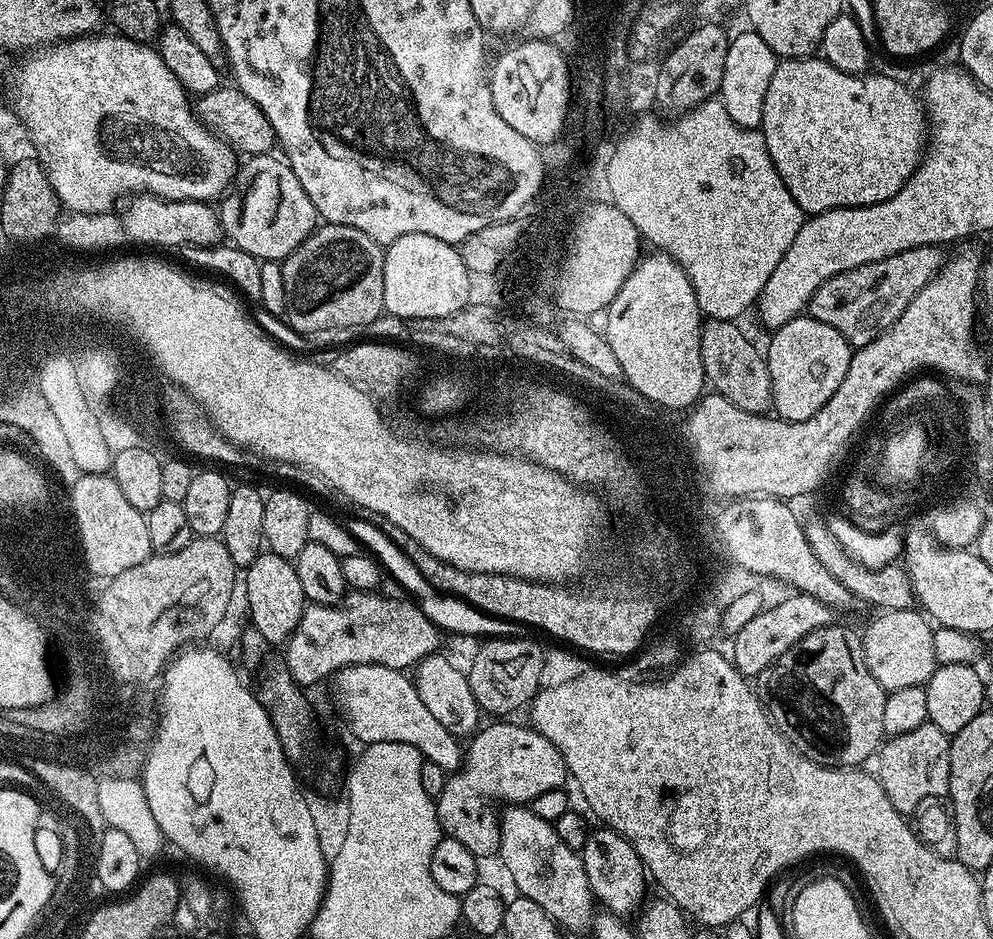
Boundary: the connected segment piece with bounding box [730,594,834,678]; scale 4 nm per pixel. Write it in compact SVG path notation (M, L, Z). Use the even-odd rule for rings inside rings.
M788 594L781 604L765 607L750 622L742 625L732 636L730 645L730 659L740 673L749 678L759 677L776 659L786 650L790 650L804 636L810 635L814 630L825 628L833 623L834 612L827 604L823 604L818 598L803 594Z

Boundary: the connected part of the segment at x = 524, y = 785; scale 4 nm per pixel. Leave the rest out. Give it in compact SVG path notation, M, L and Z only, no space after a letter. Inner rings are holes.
M508 722L492 723L496 724L485 723L471 737L472 745L467 745L460 770L449 775L442 794L435 797L441 833L462 842L462 846L466 846L466 850L470 850L477 858L495 857L500 851L500 817L498 808L492 805L495 800L501 800L501 805L504 806L528 806L534 798L538 798L538 794L546 794L546 790L564 788L564 780L569 779L568 767L564 764L558 746L545 738L541 732L531 726L523 728L520 724L504 724Z

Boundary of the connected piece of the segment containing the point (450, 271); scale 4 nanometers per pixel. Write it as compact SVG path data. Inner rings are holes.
M406 234L393 244L387 245L384 254L384 310L392 316L400 316L404 321L426 318L442 318L443 315L454 314L468 303L467 281L468 271L462 262L459 251L453 245L442 242L438 238L430 238L430 234Z

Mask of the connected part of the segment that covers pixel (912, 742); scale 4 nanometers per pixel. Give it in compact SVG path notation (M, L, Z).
M926 722L906 734L885 739L878 752L880 772L878 779L886 798L894 802L894 810L904 817L913 815L926 798L944 798L950 786L950 746L949 733L938 730L931 722Z

